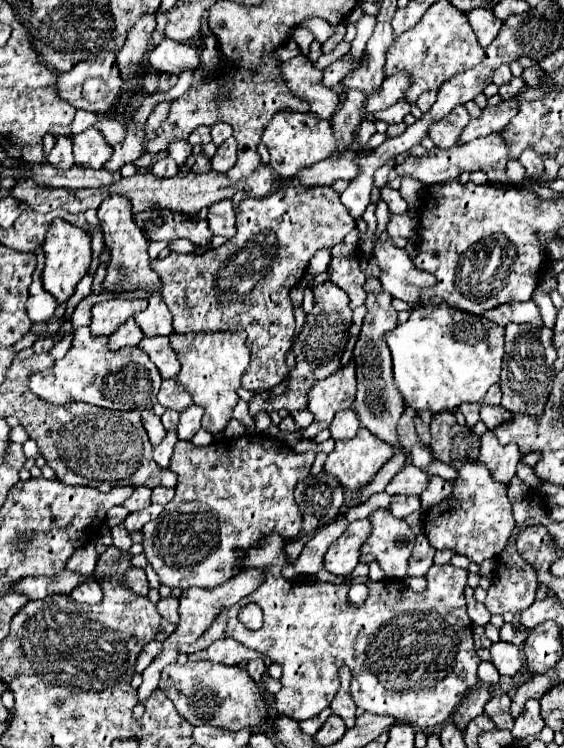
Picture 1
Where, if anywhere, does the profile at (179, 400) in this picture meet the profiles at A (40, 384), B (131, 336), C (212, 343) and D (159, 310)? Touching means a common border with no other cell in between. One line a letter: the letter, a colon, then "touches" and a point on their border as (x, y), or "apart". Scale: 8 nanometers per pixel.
A: touches (158, 390)
B: apart
C: touches (185, 389)
D: apart

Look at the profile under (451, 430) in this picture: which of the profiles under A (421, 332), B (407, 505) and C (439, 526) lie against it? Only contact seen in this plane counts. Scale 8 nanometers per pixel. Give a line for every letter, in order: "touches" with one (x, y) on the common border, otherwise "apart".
A: touches (444, 411)
B: apart
C: touches (466, 462)

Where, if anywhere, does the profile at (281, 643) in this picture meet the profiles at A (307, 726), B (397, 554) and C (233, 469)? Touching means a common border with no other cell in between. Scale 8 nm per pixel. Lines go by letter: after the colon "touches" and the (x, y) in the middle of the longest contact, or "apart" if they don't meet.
A: touches (314, 715)
B: touches (394, 579)
C: touches (259, 543)

